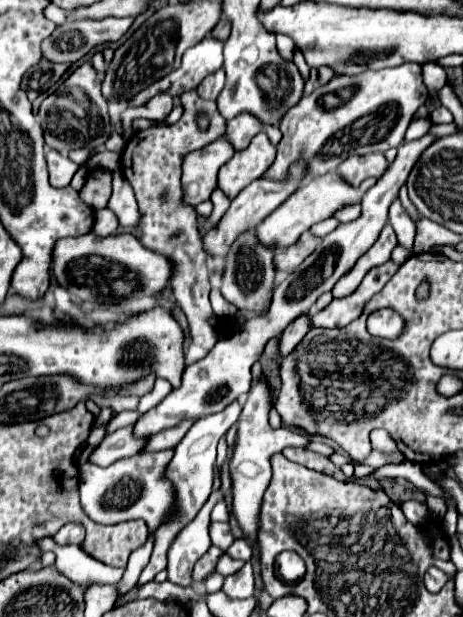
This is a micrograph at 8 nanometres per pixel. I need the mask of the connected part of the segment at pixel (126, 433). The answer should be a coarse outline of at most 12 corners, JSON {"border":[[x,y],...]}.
{"border":[[133,425],[113,431],[89,461],[99,467],[143,451],[149,437],[137,439]]}

